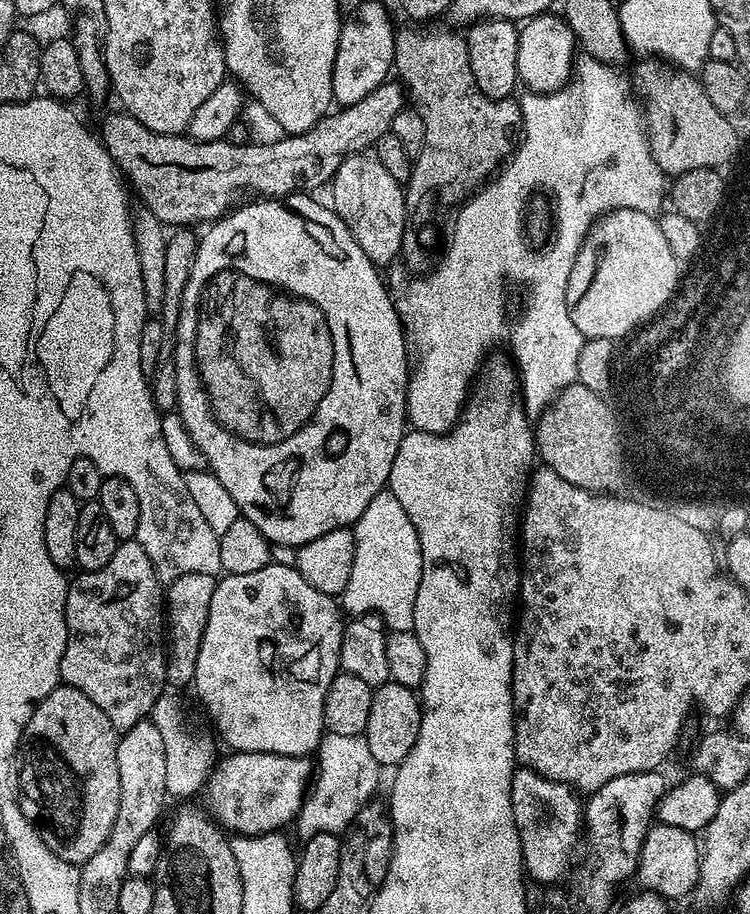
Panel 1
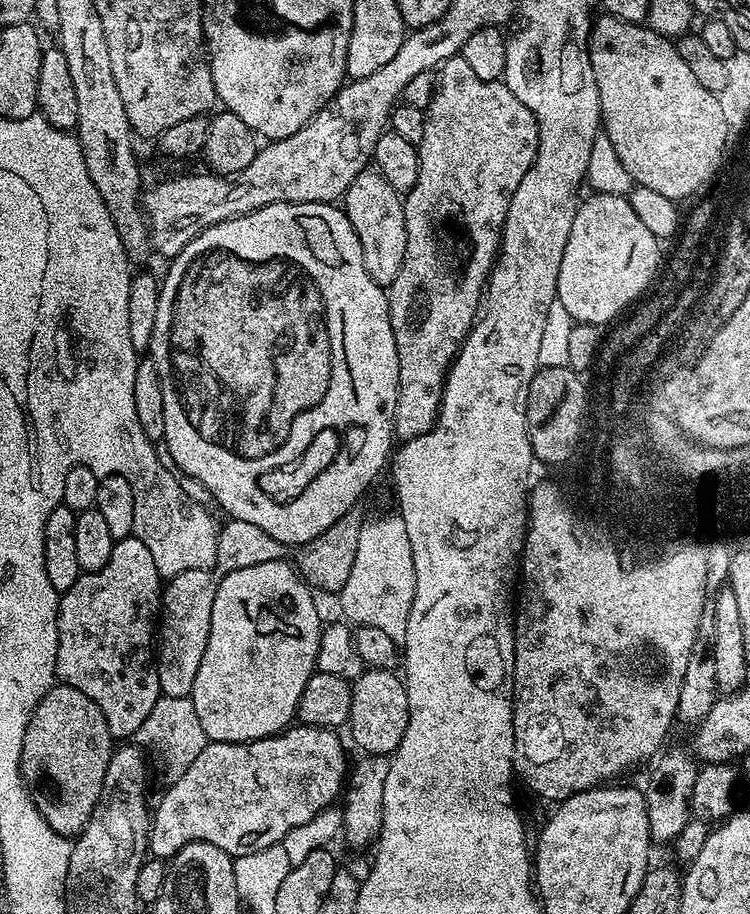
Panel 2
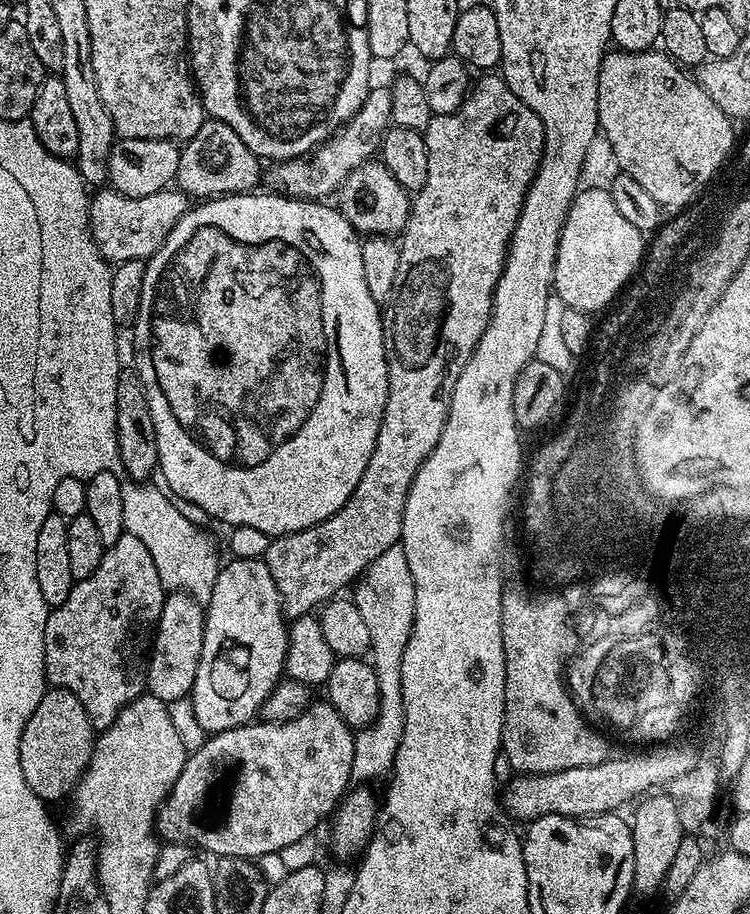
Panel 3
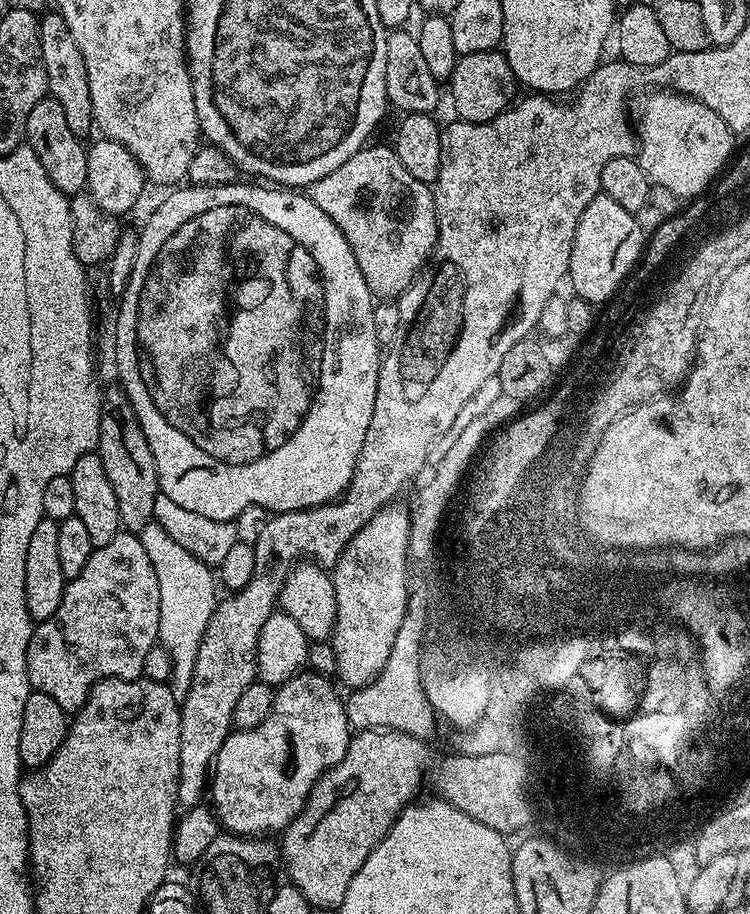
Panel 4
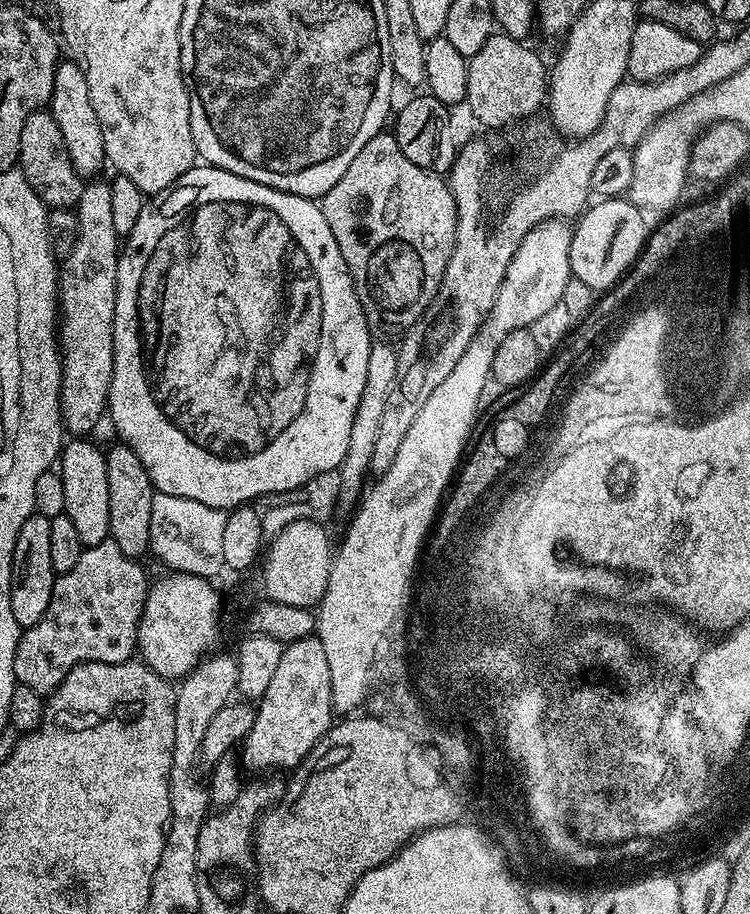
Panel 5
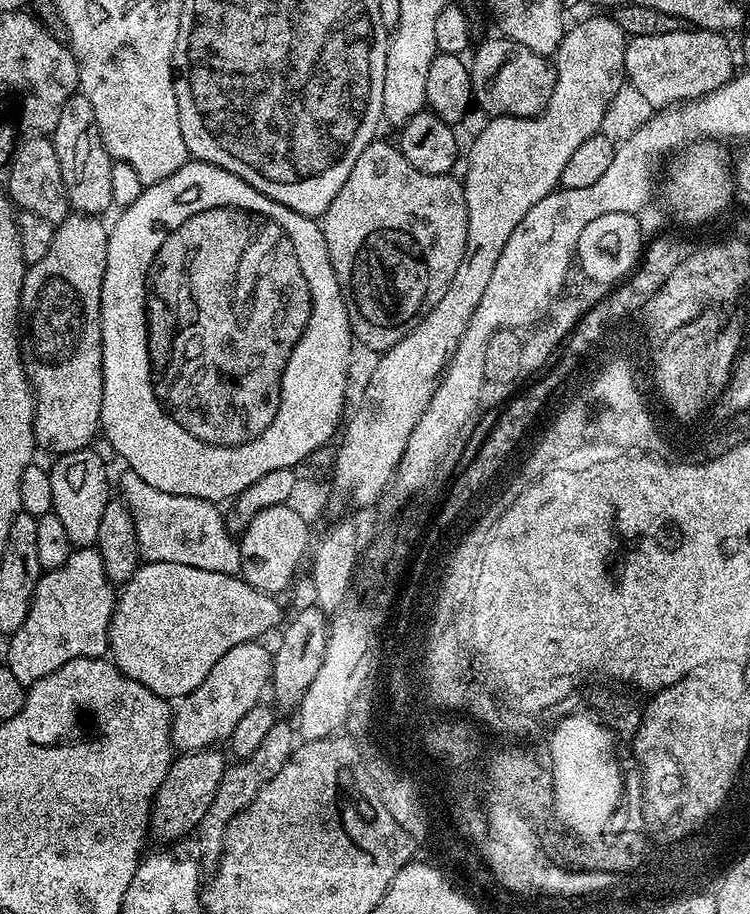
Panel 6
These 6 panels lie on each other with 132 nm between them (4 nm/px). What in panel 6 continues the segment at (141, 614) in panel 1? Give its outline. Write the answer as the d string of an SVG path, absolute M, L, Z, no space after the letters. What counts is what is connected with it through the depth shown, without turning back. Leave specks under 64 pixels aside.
M94 546L76 548L62 566L44 572L36 583L30 614L26 614L26 622L22 622L9 639L12 641L8 644L6 667L10 674L14 674L18 682L31 686L74 658L107 657L108 631L112 611L116 609L116 598L106 566L102 566L100 551Z

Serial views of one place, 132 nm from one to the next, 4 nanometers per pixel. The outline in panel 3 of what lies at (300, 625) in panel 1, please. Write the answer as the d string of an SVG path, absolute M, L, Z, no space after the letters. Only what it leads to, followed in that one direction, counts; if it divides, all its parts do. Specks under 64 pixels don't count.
M237 558L229 559L229 564L225 563L217 574L217 581L212 587L212 597L206 601L206 615L204 618L204 637L202 638L201 657L198 658L197 672L194 674L190 701L192 700L192 720L197 720L200 730L207 734L225 732L231 728L240 730L244 725L253 723L260 716L260 707L266 702L266 698L276 689L286 672L288 653L290 651L290 624L284 615L284 604L280 601L278 586L266 566L266 562L261 559L242 560Z

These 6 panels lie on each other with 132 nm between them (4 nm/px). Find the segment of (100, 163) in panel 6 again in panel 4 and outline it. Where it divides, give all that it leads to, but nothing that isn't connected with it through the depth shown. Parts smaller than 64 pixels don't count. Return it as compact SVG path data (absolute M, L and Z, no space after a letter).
M45 11L39 17L39 22L48 95L54 97L58 106L62 106L62 110L66 113L66 123L70 125L70 130L74 130L76 136L91 137L93 135L91 132L94 132L94 117L90 102L90 78L86 74L86 62L82 58L82 50L78 50L78 42L74 42L60 11Z

